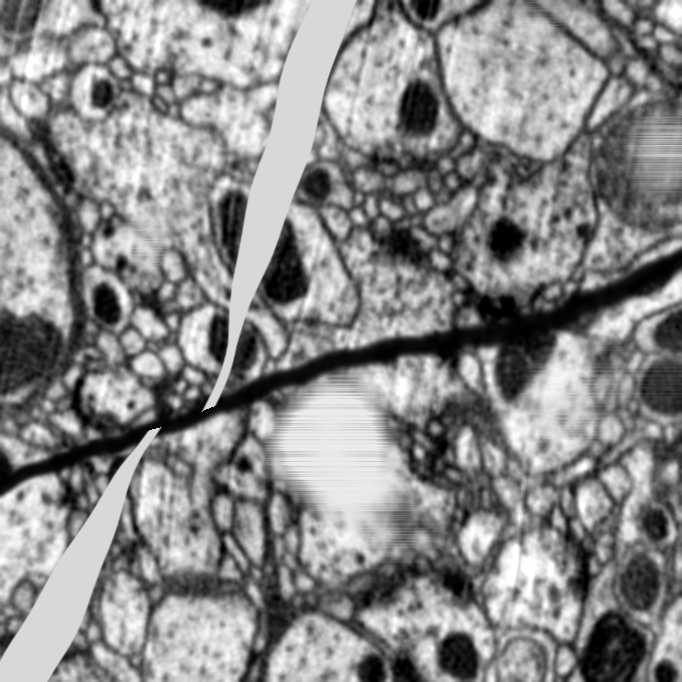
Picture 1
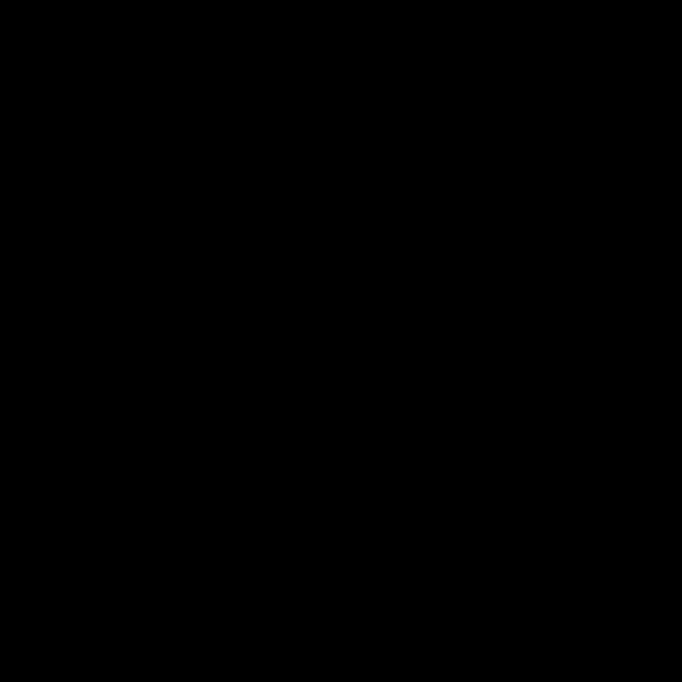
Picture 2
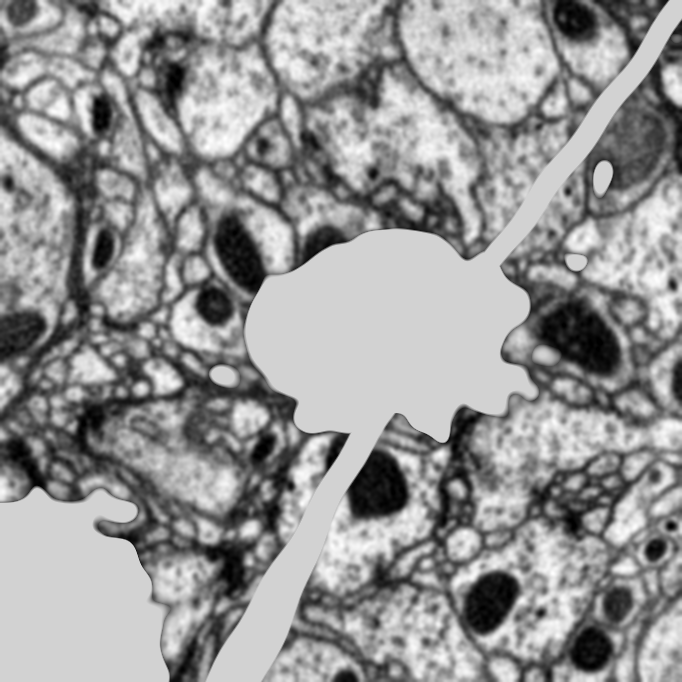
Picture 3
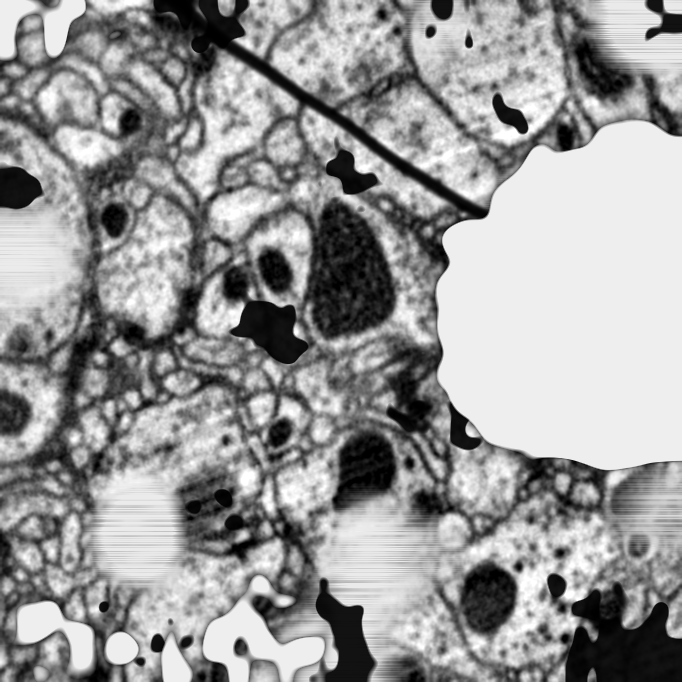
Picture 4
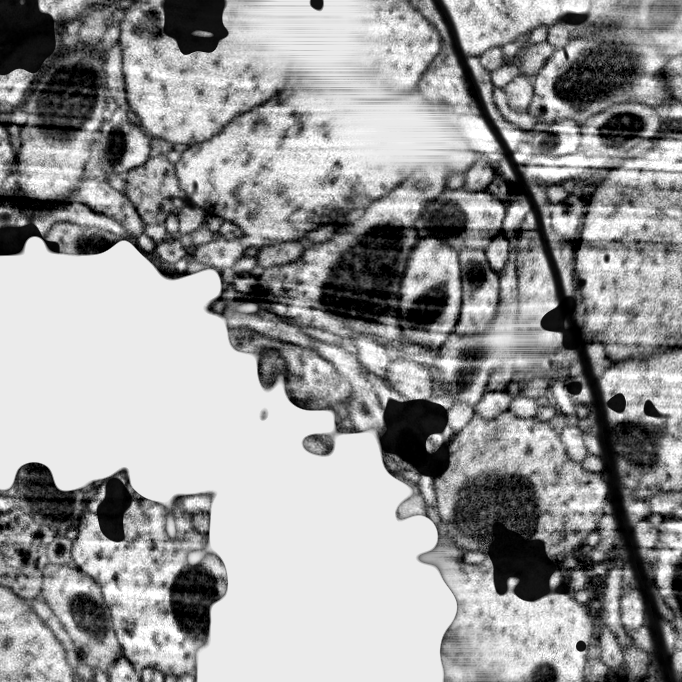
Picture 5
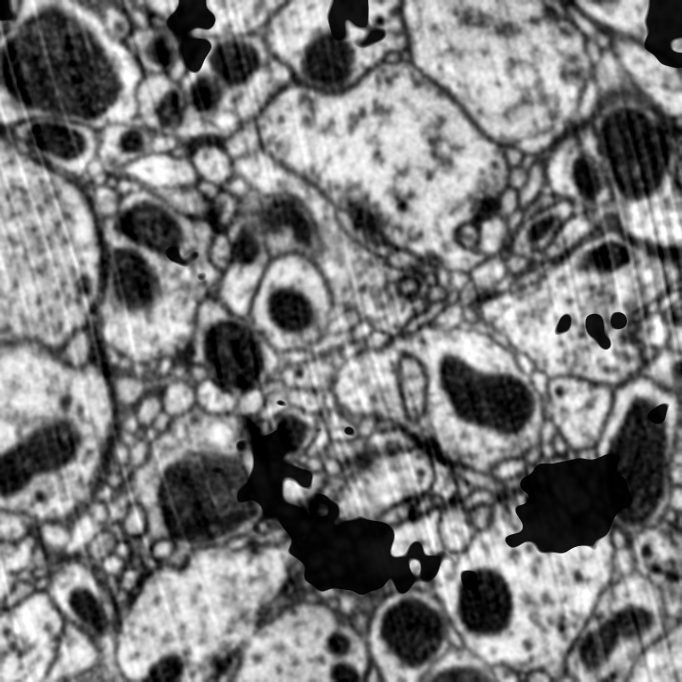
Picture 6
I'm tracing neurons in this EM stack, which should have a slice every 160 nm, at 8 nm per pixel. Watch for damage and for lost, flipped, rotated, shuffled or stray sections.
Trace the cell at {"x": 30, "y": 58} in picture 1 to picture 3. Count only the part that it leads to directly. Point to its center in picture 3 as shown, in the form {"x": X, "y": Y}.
{"x": 18, "y": 73}

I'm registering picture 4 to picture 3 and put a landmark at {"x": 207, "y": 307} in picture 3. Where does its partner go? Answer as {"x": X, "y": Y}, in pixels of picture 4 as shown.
{"x": 225, "y": 300}

